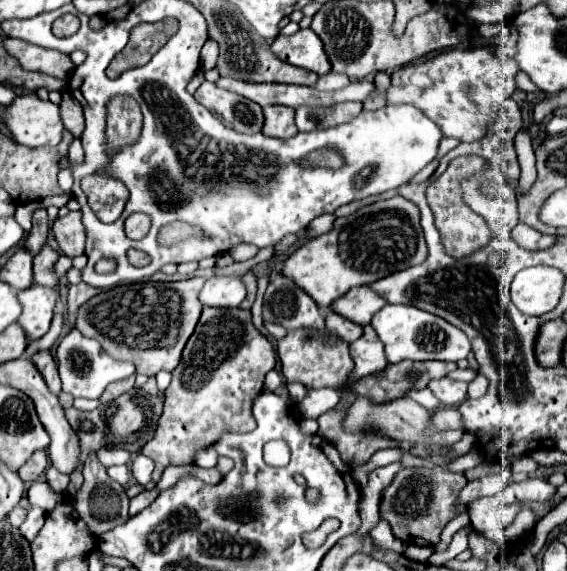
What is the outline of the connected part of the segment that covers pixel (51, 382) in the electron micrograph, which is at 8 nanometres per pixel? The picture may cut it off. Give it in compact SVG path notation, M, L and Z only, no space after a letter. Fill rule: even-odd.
M38 352L38 354L32 358L32 362L34 362L34 366L38 368L38 372L42 374L48 390L58 396L60 390L62 390L62 382L60 382L58 368L56 368L56 362L54 362L52 354L50 354L50 352Z

